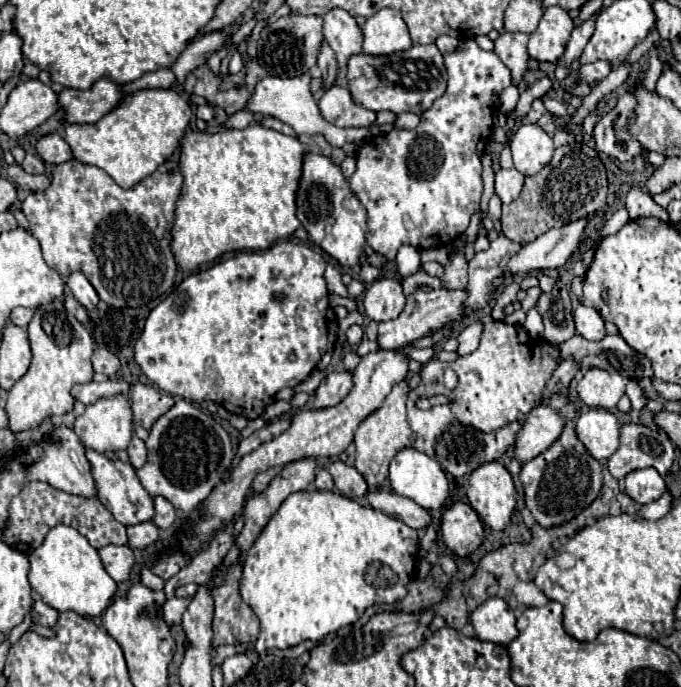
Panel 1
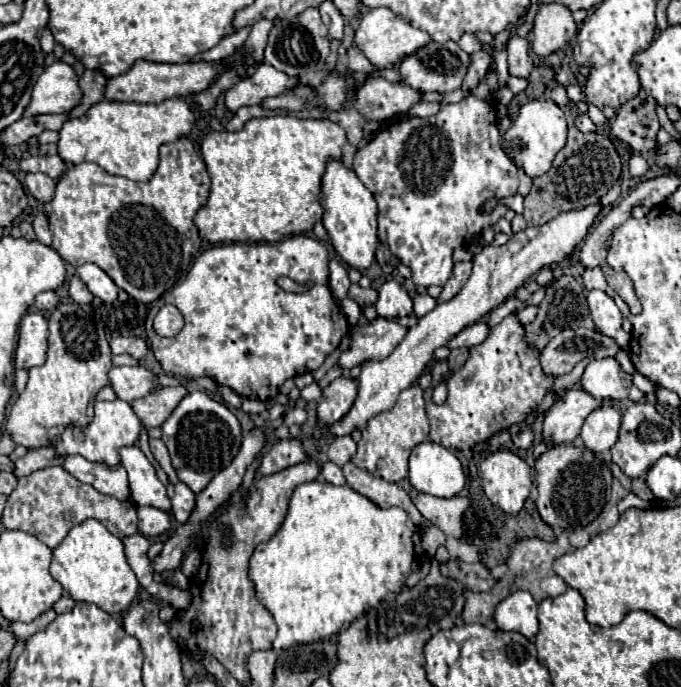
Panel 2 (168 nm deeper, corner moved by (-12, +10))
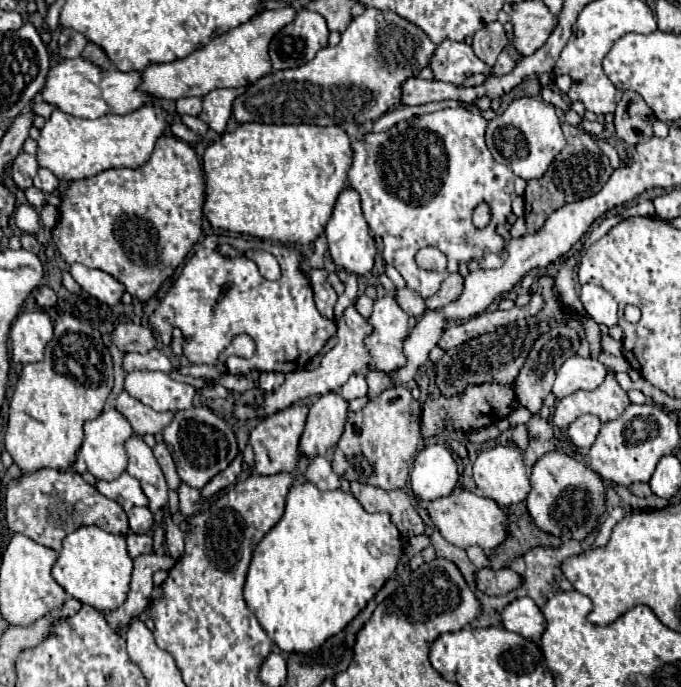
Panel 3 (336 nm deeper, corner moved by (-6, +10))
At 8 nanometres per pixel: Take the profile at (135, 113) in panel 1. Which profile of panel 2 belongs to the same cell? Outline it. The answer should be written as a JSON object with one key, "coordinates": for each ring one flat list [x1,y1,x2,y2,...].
{"coordinates":[[168,98,162,104,102,100,94,104,84,116,68,120,62,126,58,154,64,162,94,162,108,174,126,176,134,182,148,182,158,168,160,146,188,136,194,124,194,110,182,98]]}

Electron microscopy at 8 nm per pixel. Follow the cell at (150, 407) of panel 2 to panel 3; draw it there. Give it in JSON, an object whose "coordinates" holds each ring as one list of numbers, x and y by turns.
{"coordinates":[[122,390,116,398,116,408,122,412,122,416,130,422,134,434,146,436,146,434,158,434,162,432,170,420,174,418,174,412,156,412,150,406,142,404,140,400,132,398,126,390]]}

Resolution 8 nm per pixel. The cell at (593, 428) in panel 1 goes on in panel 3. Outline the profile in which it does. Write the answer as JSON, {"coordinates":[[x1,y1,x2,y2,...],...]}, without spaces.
{"coordinates":[[584,414,566,428,566,436,570,438,570,442,576,448,586,450,586,448,590,448,590,444,594,444,594,440,596,440,596,436,600,432,600,426,602,426,602,422,600,422,598,416]]}

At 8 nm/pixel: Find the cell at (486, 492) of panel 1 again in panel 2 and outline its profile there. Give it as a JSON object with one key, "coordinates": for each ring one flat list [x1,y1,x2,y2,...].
{"coordinates":[[510,450,488,454,480,464,480,478,488,500,506,514,518,514,532,490,528,464]]}

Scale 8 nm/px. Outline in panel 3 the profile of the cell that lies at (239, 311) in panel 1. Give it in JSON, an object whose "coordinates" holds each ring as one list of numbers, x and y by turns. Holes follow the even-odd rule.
{"coordinates":[[208,234,204,242,196,246,182,274,152,314,150,326,164,344,172,342,172,328,180,328,184,334,184,354,192,364,216,364,234,336,248,334,256,342,256,354,250,360,228,356,228,374,248,374,254,368,284,374,302,370,336,332,336,324,316,310,312,288,300,270,300,262,302,256,284,244,234,234],[218,244,232,244,240,252,266,250,274,254,282,268,282,278,278,282,268,282,258,272,256,262,246,256,234,260,222,258,216,252],[224,284,228,284,230,290,218,302]]}

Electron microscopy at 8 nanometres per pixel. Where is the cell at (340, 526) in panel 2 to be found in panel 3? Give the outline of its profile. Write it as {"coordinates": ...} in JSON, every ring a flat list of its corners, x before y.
{"coordinates":[[304,482,304,484,296,484,290,488,288,496,286,496,286,510,284,516,280,518,280,522,262,538,262,542,256,546,254,554,252,554,252,562,248,568,248,576,246,576,246,584,244,584,244,600,246,606,254,612,256,620,260,622,260,626,266,630,268,638,282,648,284,652,312,652,316,648,320,648,330,636,336,636,340,630,346,628,346,624,368,604,370,598,374,598,374,594,384,586,384,582,388,578,392,578,396,564,398,564,398,556,400,556,400,532,398,528,392,524,388,514,368,514,366,510,362,510,360,502,350,494,350,492,342,492,342,490,332,490,332,492,320,492,314,484]]}

